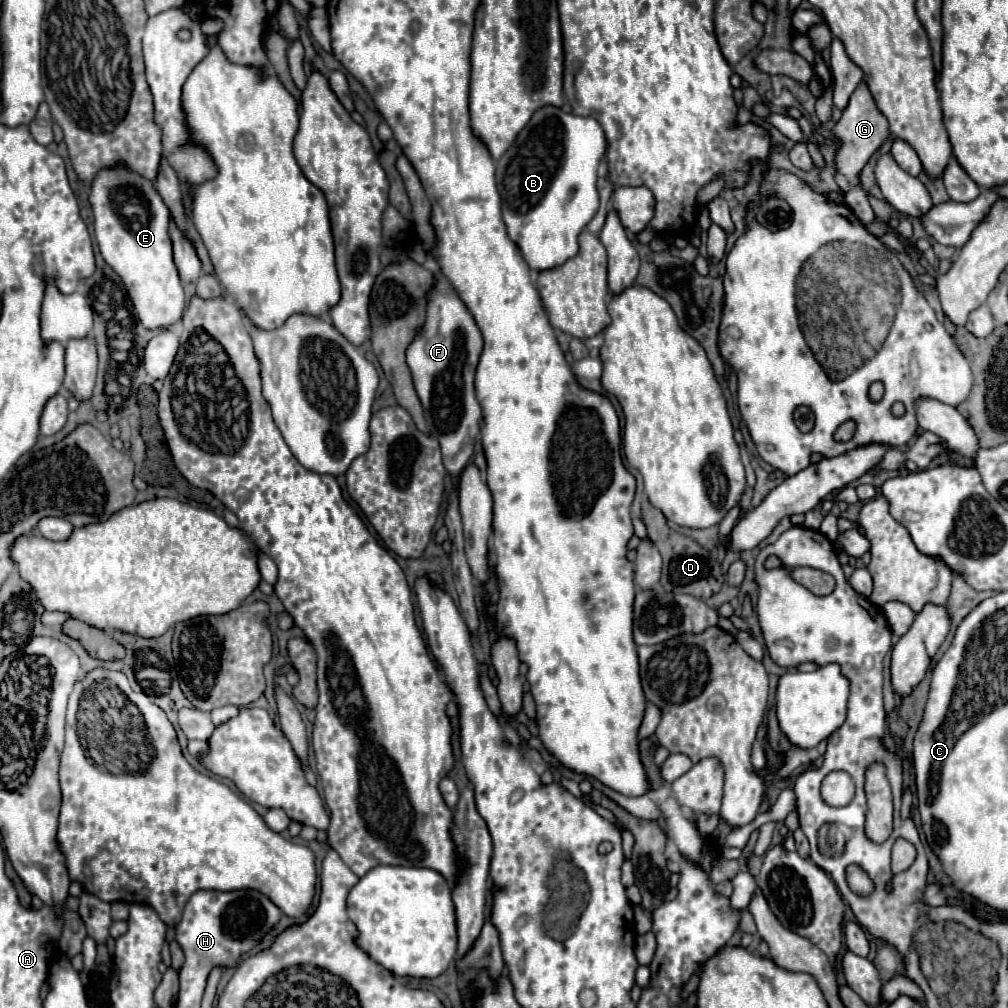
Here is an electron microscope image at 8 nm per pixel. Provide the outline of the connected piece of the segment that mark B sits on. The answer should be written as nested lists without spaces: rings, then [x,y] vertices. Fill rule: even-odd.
[[[545,105],[533,113],[515,143],[497,161],[503,221],[531,269],[557,267],[577,253],[577,237],[599,209],[597,169],[605,149],[605,133],[597,119]]]

